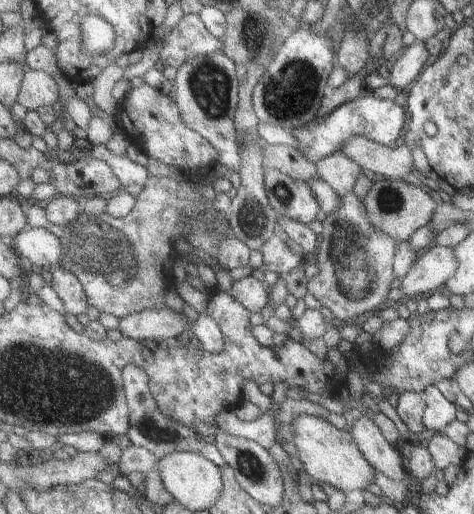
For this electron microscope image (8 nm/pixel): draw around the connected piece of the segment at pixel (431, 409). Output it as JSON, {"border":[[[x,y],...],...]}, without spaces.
{"border":[[[428,385],[421,392],[421,396],[425,403],[422,413],[422,425],[425,429],[433,429],[436,433],[441,433],[450,421],[456,420],[458,407],[455,403],[446,400],[435,386]]]}

